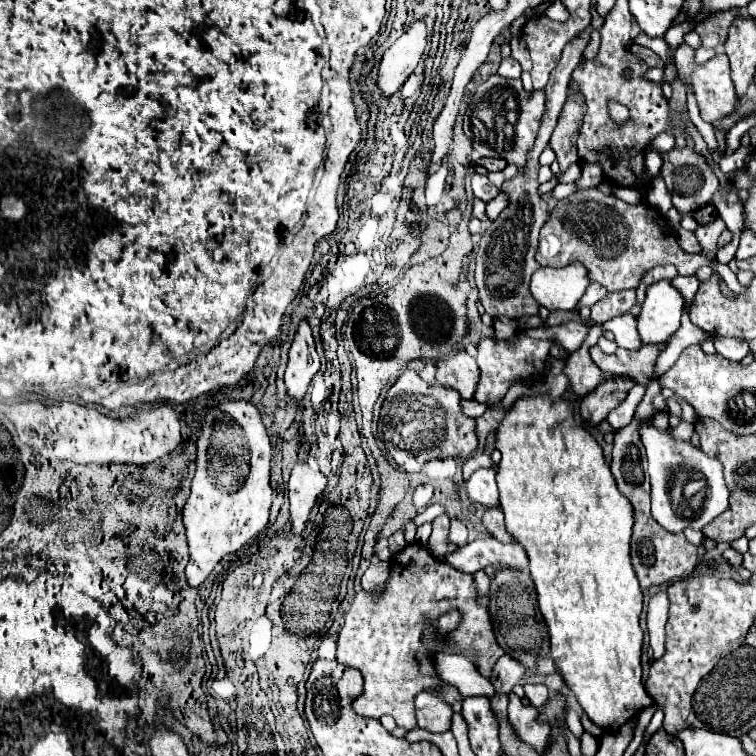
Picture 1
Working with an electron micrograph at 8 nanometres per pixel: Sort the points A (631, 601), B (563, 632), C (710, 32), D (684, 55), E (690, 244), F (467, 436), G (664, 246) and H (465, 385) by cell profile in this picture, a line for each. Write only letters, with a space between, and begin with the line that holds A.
A B
C
D
E
F
G
H

